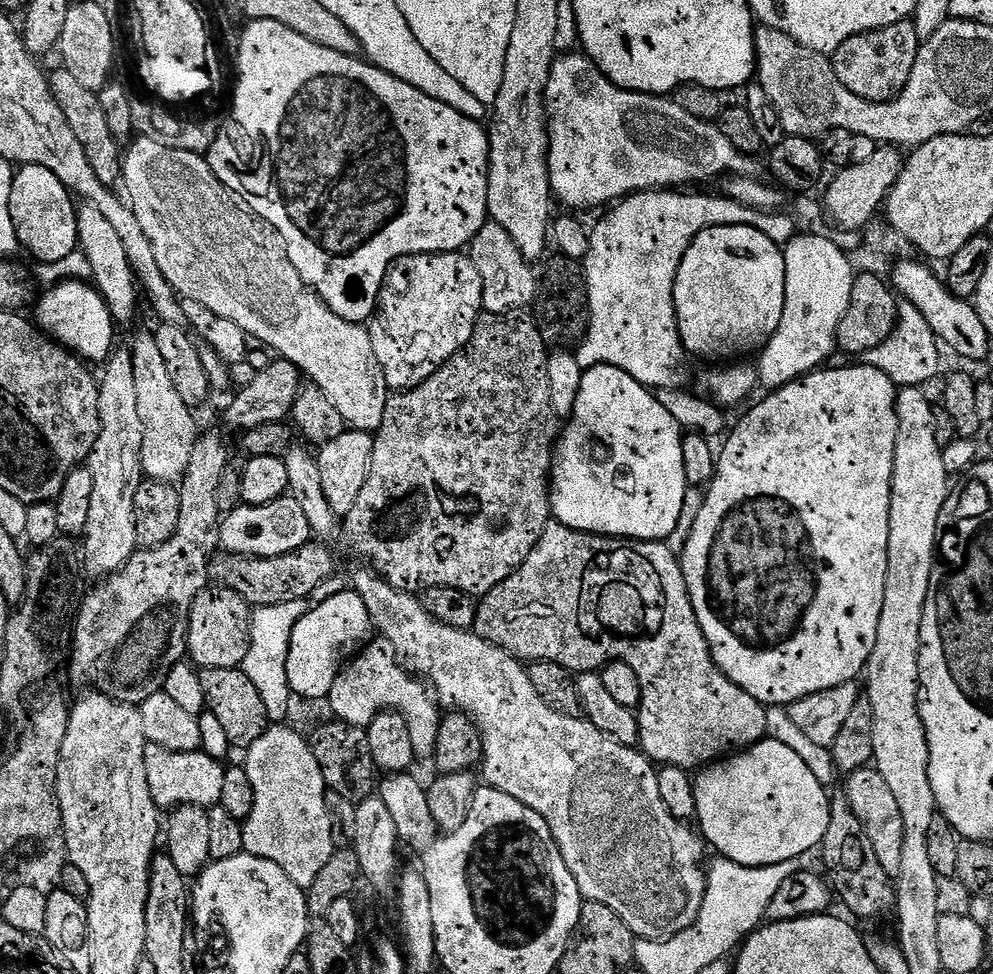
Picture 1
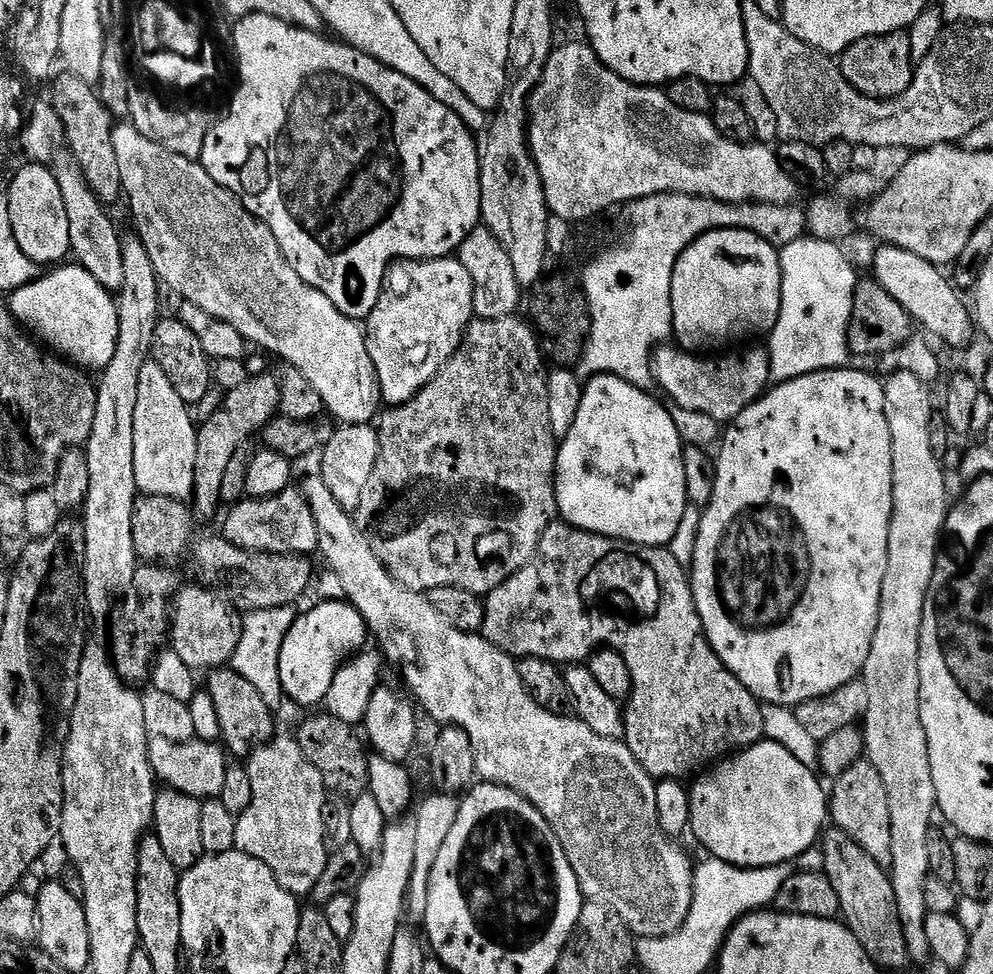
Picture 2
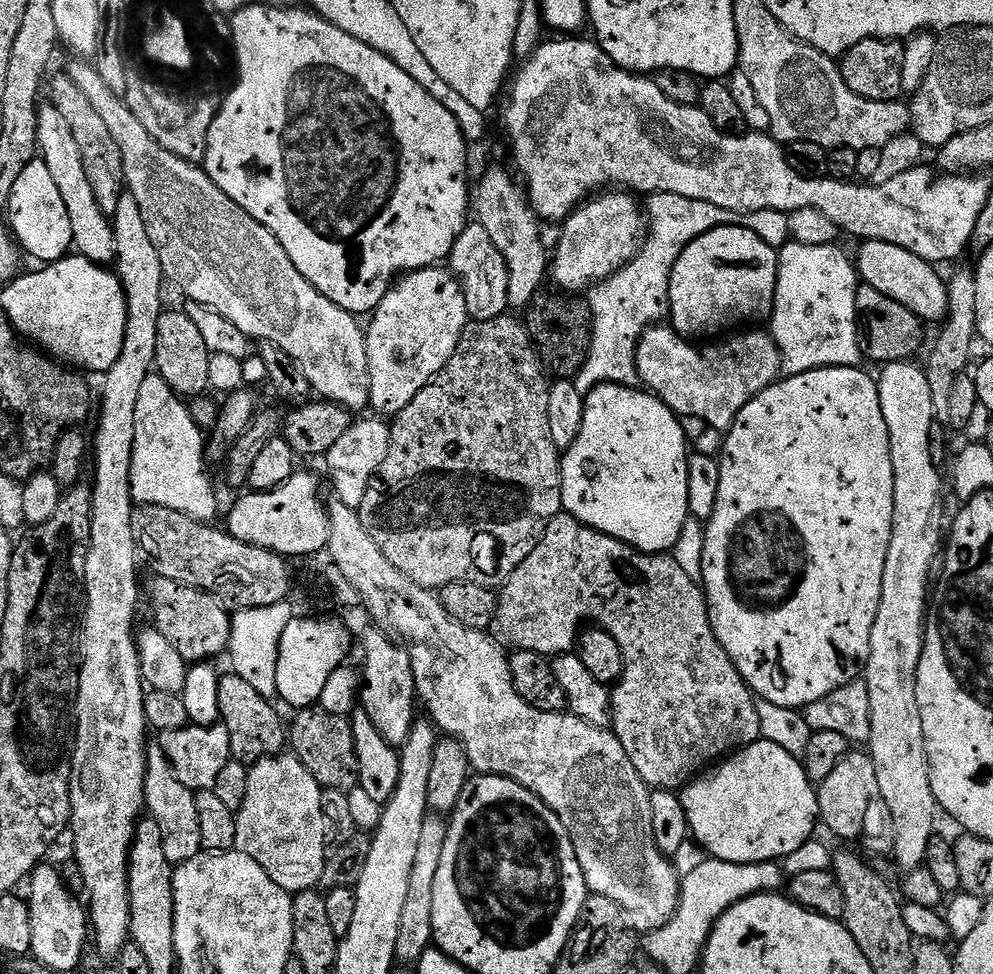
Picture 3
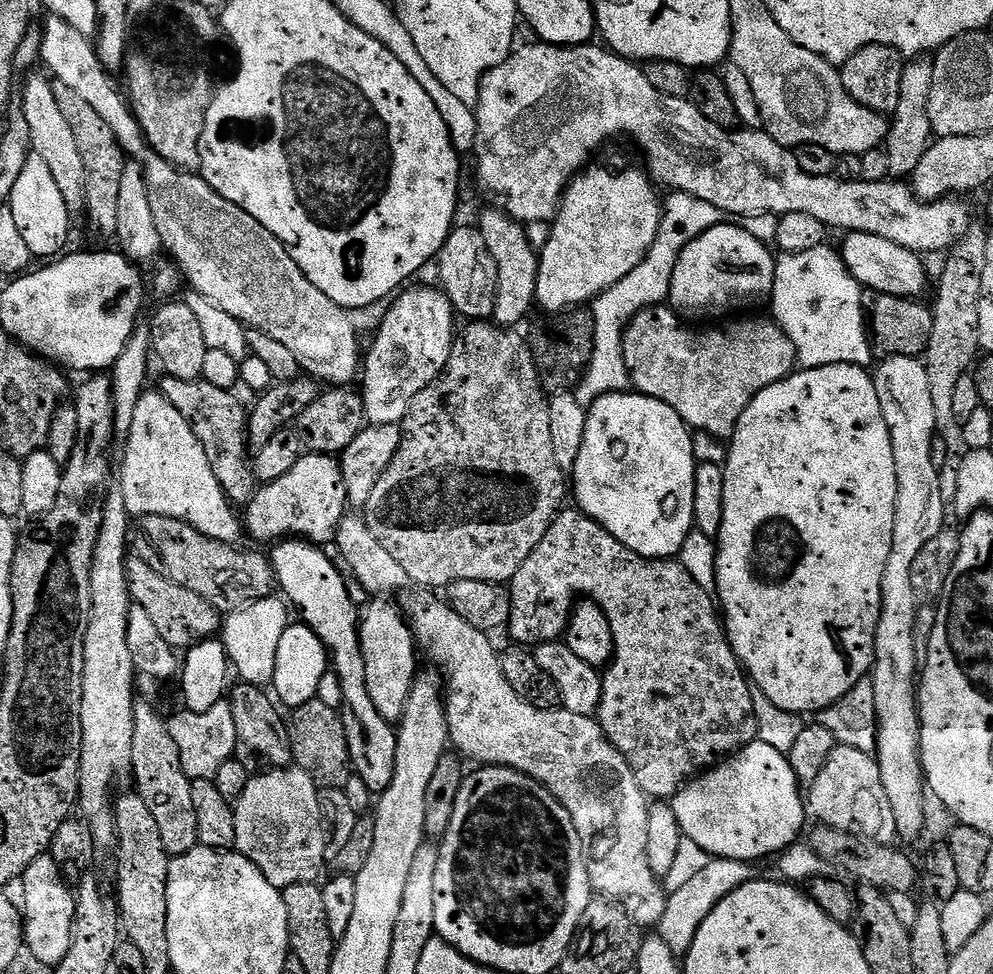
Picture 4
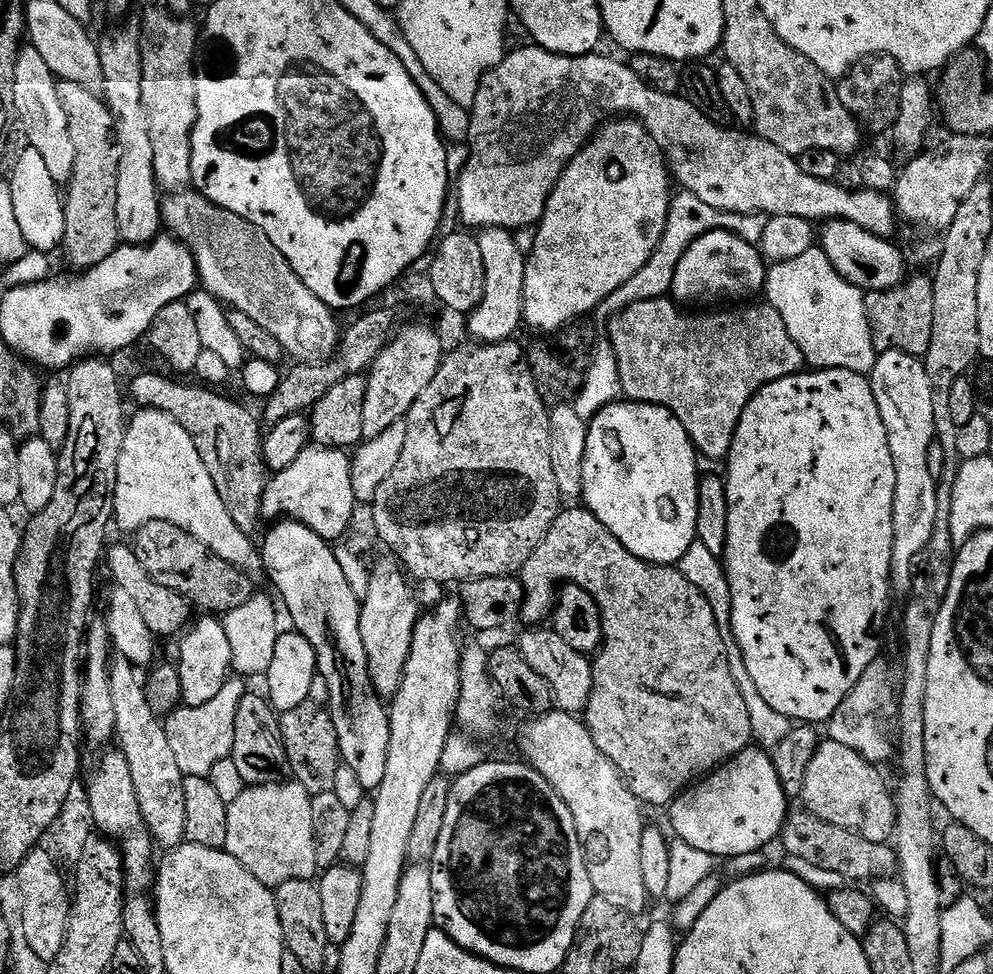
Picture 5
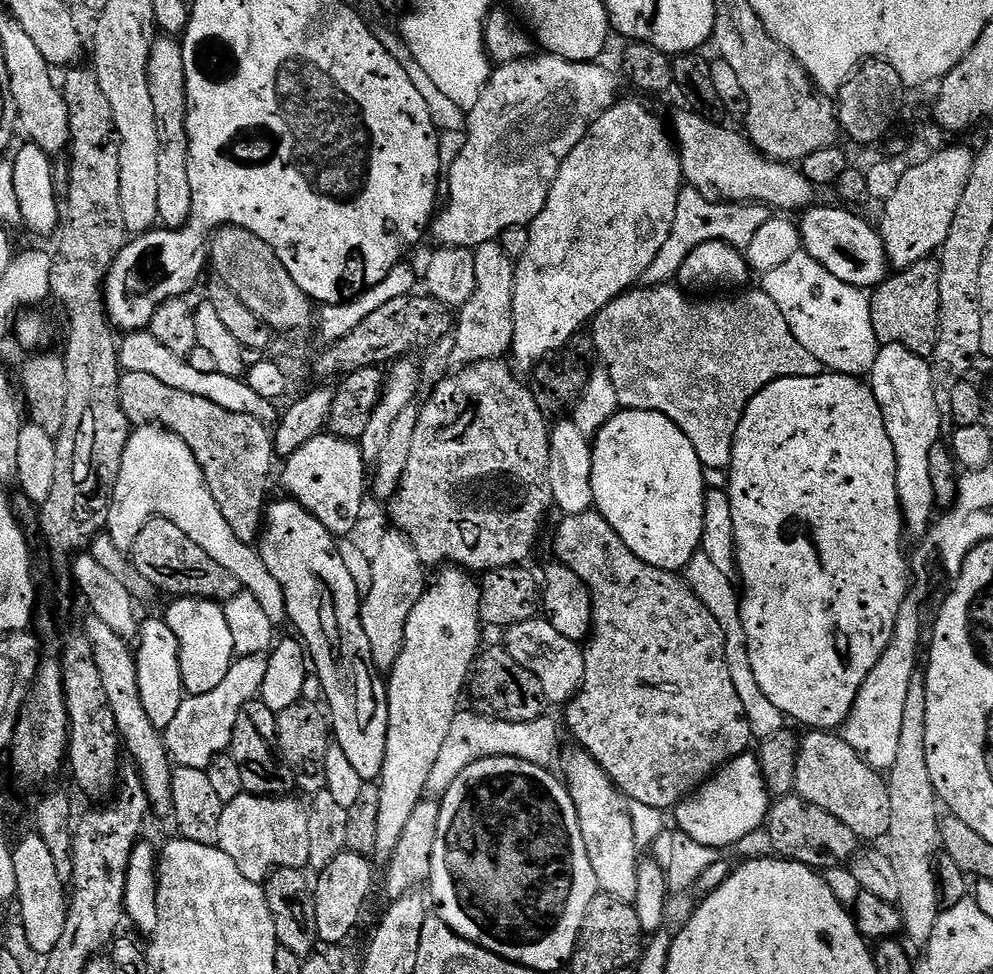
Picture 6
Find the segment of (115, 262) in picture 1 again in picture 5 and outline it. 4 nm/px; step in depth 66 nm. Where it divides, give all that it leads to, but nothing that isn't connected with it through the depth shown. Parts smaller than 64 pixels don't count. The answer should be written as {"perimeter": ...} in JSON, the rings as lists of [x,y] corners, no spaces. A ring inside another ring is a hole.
{"perimeter":[[[31,46],[21,47],[16,55],[16,65],[14,66],[14,106],[12,111],[18,121],[18,128],[24,131],[27,147],[38,150],[38,155],[46,162],[50,170],[50,178],[61,186],[66,186],[72,180],[74,170],[74,142],[70,139],[70,121],[66,118],[66,110],[62,107],[61,100],[58,99],[57,76],[53,74],[46,61],[38,54],[38,50]]]}

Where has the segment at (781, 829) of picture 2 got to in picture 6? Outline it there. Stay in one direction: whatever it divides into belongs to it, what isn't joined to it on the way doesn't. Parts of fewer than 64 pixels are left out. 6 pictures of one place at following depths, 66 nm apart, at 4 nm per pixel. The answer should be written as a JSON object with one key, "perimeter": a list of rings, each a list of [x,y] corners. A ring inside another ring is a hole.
{"perimeter":[[[745,754],[725,764],[715,776],[704,781],[691,796],[676,805],[675,827],[702,846],[728,850],[731,844],[739,845],[747,835],[765,827],[769,807],[770,793],[759,759]]]}

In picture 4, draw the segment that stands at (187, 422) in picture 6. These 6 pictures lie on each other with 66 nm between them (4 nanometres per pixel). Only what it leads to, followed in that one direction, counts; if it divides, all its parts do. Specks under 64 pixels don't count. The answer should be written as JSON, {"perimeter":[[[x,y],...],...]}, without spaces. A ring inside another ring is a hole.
{"perimeter":[[[164,376],[158,384],[158,390],[190,422],[198,442],[206,450],[206,458],[210,458],[210,466],[228,495],[229,500],[236,506],[247,506],[256,493],[258,481],[252,471],[253,457],[248,446],[248,418],[246,408],[240,405],[235,391],[218,386],[210,386],[205,380],[183,380],[173,376]]]}

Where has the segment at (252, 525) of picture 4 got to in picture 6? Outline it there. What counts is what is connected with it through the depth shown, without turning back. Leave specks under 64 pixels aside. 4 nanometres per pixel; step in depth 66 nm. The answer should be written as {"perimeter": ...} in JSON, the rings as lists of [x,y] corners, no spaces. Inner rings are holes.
{"perimeter":[[[321,434],[310,438],[310,442],[306,442],[306,446],[302,446],[302,450],[294,450],[294,454],[287,457],[283,464],[284,473],[281,476],[279,473],[278,480],[284,483],[284,488],[288,491],[285,493],[302,505],[307,512],[314,514],[314,518],[318,518],[318,522],[322,522],[322,526],[326,526],[326,530],[331,536],[351,537],[356,523],[360,520],[360,515],[364,512],[364,467],[366,467],[366,461],[359,443],[354,440],[344,440],[340,436]]]}

